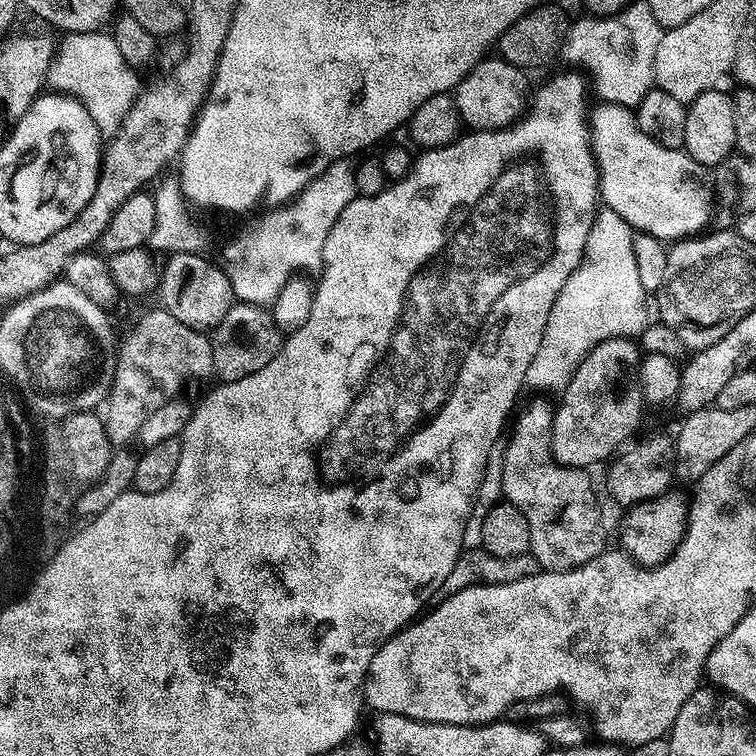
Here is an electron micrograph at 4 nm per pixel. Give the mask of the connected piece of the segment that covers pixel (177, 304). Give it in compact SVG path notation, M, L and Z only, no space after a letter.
M199 251L173 252L167 257L164 269L160 268L158 272L158 291L160 290L159 307L164 311L174 314L178 322L182 322L191 328L201 330L215 329L216 325L226 318L226 314L232 309L234 297L232 295L231 284L228 281L227 274L219 263L211 264L204 256L199 256Z

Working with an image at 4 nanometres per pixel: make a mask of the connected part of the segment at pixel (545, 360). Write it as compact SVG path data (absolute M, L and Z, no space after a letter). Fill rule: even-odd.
M606 206L597 211L586 238L584 256L574 274L566 278L566 286L562 286L558 298L554 298L550 318L546 318L546 330L542 330L542 342L538 342L538 354L534 354L530 370L526 370L524 383L529 389L541 388L553 394L563 392L582 358L594 346L619 336L638 338L648 327L650 300L638 279L633 235L634 230L622 214Z

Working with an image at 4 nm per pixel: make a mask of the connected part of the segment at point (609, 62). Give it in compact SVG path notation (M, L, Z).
M633 2L632 4L626 6L618 10L617 12L610 12L607 14L584 14L584 17L581 20L573 19L568 26L568 33L566 34L566 38L564 39L564 45L560 48L559 59L569 60L569 65L572 66L580 66L576 64L582 64L584 67L588 68L591 81L594 83L594 92L600 95L599 99L603 101L605 104L617 104L618 106L622 106L623 108L631 108L635 110L638 105L642 102L642 98L646 98L646 94L648 91L654 87L654 81L656 79L656 75L654 74L654 54L658 54L658 42L661 38L663 38L665 34L665 29L661 27L658 22L658 18L654 16L654 11L651 10L651 6L649 6L646 2Z

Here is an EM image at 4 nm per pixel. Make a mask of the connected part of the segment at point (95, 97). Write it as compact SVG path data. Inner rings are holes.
M107 31L73 32L65 35L63 39L65 39L64 44L62 40L62 45L59 47L58 55L54 61L55 87L65 94L84 101L97 124L105 129L109 128L109 130L119 128L121 119L130 110L130 106L136 100L136 93L142 87L142 80L136 77L137 69L131 68L126 62L126 58L122 58L122 54L118 51L118 42L114 42L114 38Z

